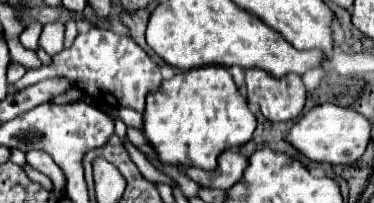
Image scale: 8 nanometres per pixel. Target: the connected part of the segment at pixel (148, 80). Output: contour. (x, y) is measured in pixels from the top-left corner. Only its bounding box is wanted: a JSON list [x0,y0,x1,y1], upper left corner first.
[16,29,162,111]

